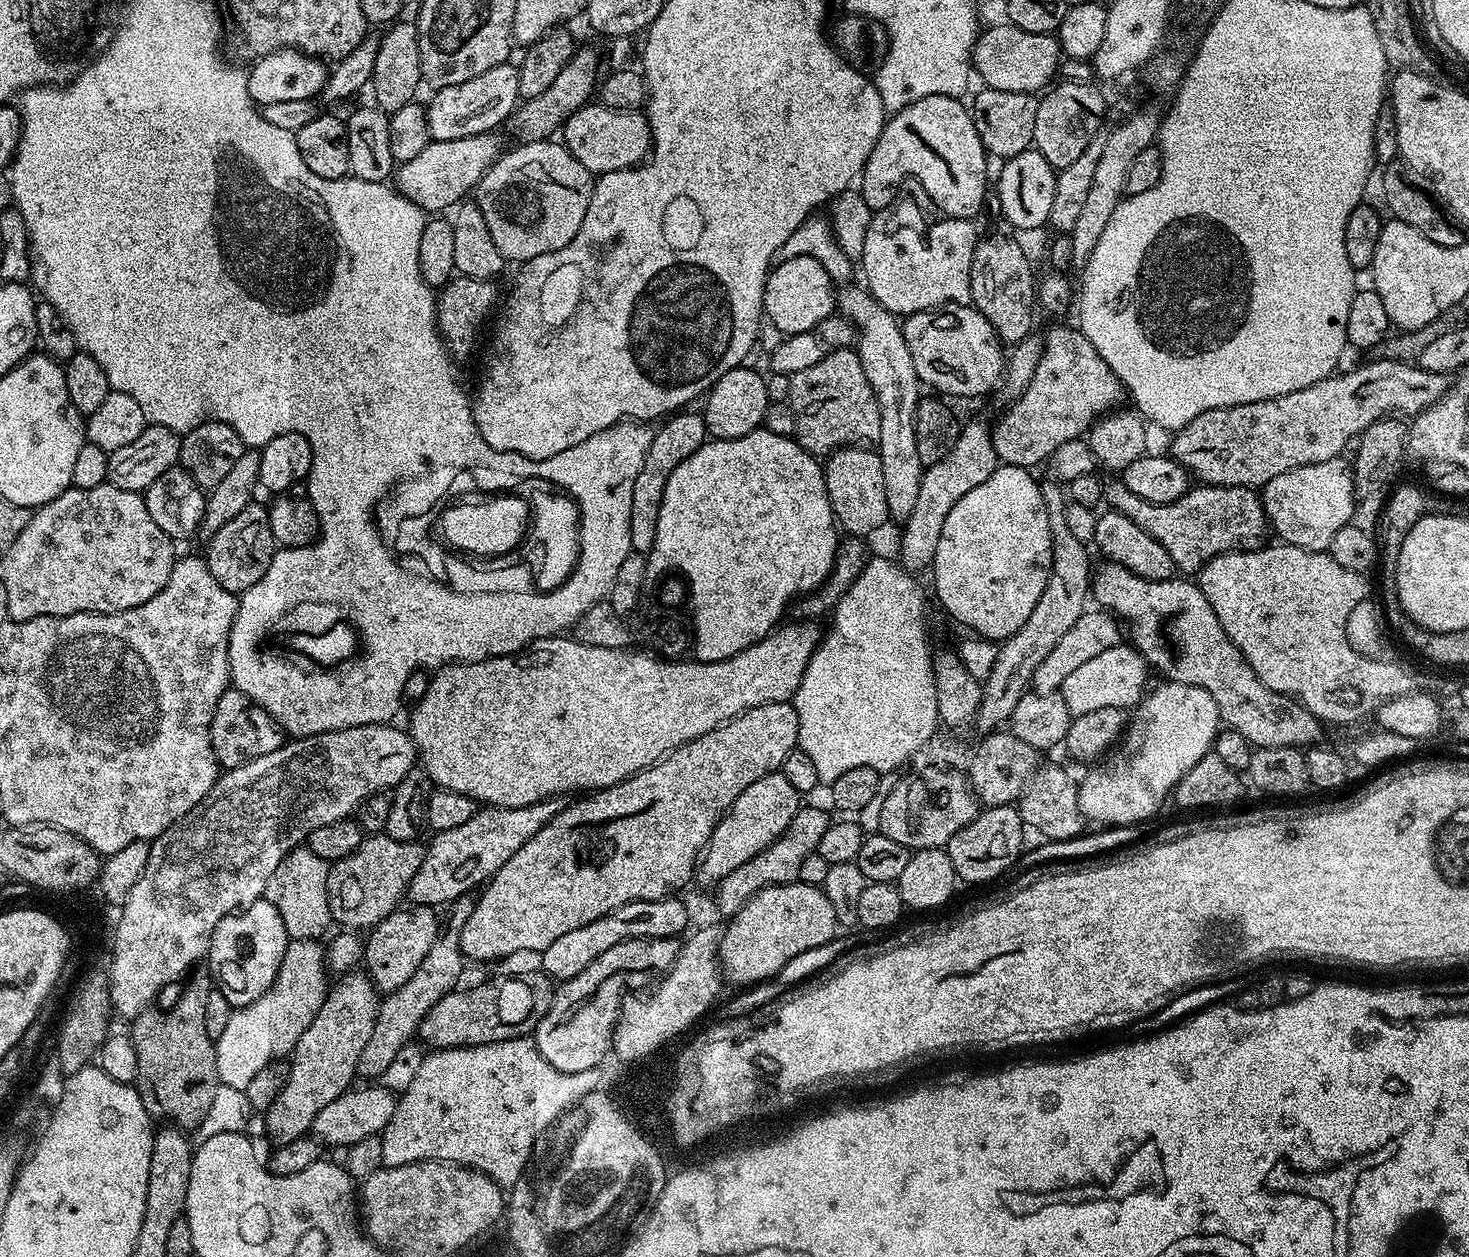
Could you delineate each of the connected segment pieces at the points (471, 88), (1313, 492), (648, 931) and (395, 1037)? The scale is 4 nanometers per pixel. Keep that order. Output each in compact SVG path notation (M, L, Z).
M512 62L499 64L494 70L486 70L486 74L478 74L478 78L470 78L470 82L439 89L433 96L436 97L426 104L428 135L432 140L453 140L491 132L507 121L521 99L518 67Z
M1344 458L1327 460L1326 462L1314 462L1310 466L1298 466L1294 470L1286 470L1286 474L1278 474L1278 478L1270 478L1270 482L1262 489L1264 512L1268 516L1268 522L1273 533L1276 532L1285 544L1293 544L1299 548L1305 548L1311 552L1322 552L1331 546L1334 534L1353 523L1352 511L1356 508L1356 482L1354 468Z
M673 894L664 896L661 900L631 900L626 902L626 906L618 906L618 910L614 910L610 914L602 914L602 918L594 918L594 922L590 922L586 926L578 926L578 930L569 930L567 934L561 934L555 942L550 942L550 946L546 946L546 950L539 953L538 960L541 964L539 967L545 976L556 982L563 982L582 974L582 970L586 970L586 966L590 966L590 962L594 962L594 958L598 958L598 954L610 950L610 946L618 946L618 942L626 942L634 938L679 937L680 932L687 933L689 931L688 908L679 900L680 898L679 895Z
M471 895L459 896L452 901L447 909L448 921L443 921L440 933L434 938L434 946L430 946L430 951L426 953L426 958L422 958L418 970L414 970L407 981L406 986L398 990L387 993L381 999L380 1009L374 1022L374 1031L370 1033L370 1042L366 1042L366 1050L362 1050L362 1058L358 1058L357 1073L363 1076L380 1076L396 1060L396 1055L411 1042L419 1033L422 1018L438 1006L438 1002L446 994L450 994L459 984L460 975L464 972L466 957L462 954L462 938L460 931L462 926L466 926L466 918L476 905L475 899Z

